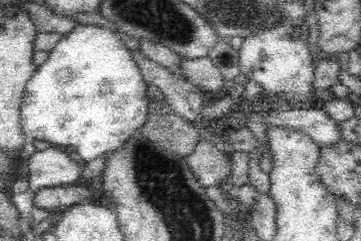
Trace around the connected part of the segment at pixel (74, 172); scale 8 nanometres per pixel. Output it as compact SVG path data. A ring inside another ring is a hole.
M58 148L35 151L24 168L24 175L29 180L28 190L37 193L47 187L75 184L81 180L80 166L69 157L69 153Z

